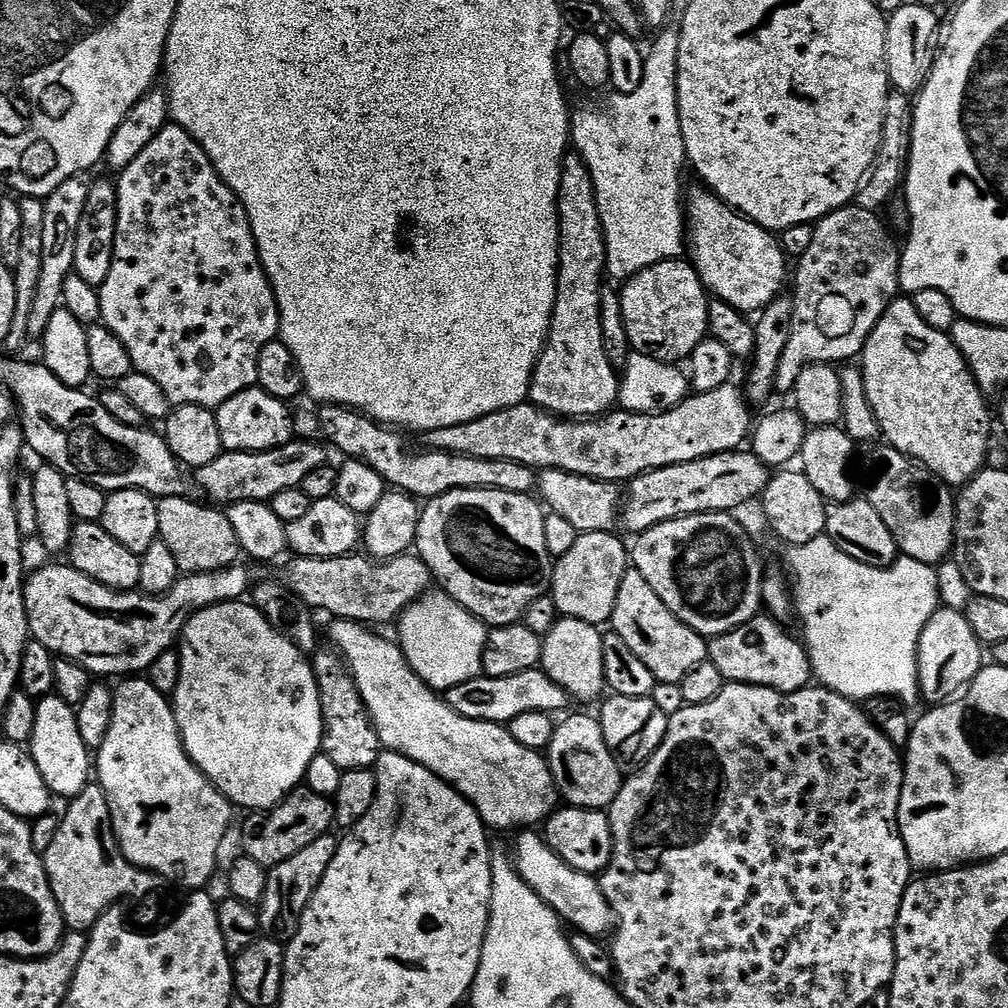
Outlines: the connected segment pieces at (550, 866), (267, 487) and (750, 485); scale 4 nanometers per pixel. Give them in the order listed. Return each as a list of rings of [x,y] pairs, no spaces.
[[[524,830],[519,833],[516,845],[510,848],[510,855],[516,865],[518,874],[550,906],[569,929],[581,932],[587,936],[604,938],[613,931],[614,917],[612,907],[600,889],[599,879],[593,873],[579,872],[571,868],[556,851],[544,841],[543,835],[536,830]]]
[[[294,438],[288,444],[265,452],[225,450],[218,458],[214,458],[214,462],[195,469],[195,487],[197,484],[209,496],[205,496],[209,501],[220,506],[251,500],[270,502],[274,498],[274,494],[282,494],[282,490],[299,488],[302,478],[306,478],[306,474],[310,474],[310,470],[318,470],[318,466],[326,463],[326,456],[318,444],[315,439]]]
[[[737,450],[735,452],[723,452],[722,454],[714,454],[713,456],[707,456],[706,458],[698,458],[694,462],[682,462],[681,464],[675,464],[674,466],[666,466],[665,468],[655,468],[653,472],[643,472],[641,476],[635,476],[632,481],[627,485],[626,491],[622,496],[622,528],[626,531],[632,532],[631,534],[639,534],[650,530],[654,526],[658,526],[662,522],[670,522],[671,520],[677,520],[683,516],[689,516],[690,514],[698,514],[699,512],[732,512],[740,508],[743,504],[748,504],[752,499],[763,497],[764,488],[768,485],[770,479],[769,465],[763,464],[757,456],[752,455],[748,450]]]

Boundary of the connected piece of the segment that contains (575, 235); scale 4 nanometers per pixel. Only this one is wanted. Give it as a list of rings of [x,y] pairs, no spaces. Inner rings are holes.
[[[568,154],[564,157],[564,163],[560,166],[560,197],[556,205],[560,219],[560,269],[556,275],[556,301],[544,351],[540,353],[540,361],[532,372],[530,400],[537,408],[543,408],[553,416],[595,418],[605,415],[615,405],[612,403],[620,392],[620,380],[616,377],[617,365],[606,354],[606,346],[602,342],[600,283],[606,280],[608,251],[596,205],[592,175],[579,154]]]

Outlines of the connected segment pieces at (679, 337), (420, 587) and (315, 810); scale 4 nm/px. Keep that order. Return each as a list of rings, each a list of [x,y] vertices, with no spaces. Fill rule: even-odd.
[[[687,259],[663,260],[643,268],[637,276],[629,276],[621,288],[624,289],[618,292],[620,313],[633,353],[649,356],[664,364],[679,365],[680,360],[687,361],[694,346],[709,335],[710,296],[700,275]]]
[[[364,554],[338,558],[310,558],[293,555],[292,561],[278,573],[285,588],[306,602],[317,613],[329,612],[338,620],[355,620],[365,626],[380,626],[395,621],[415,600],[433,587],[432,571],[416,554],[373,560]]]
[[[297,790],[287,796],[281,804],[264,814],[252,814],[240,832],[240,840],[244,843],[243,855],[254,858],[254,862],[271,866],[286,862],[286,858],[294,858],[298,850],[310,846],[314,838],[329,835],[334,824],[334,804],[329,797],[309,790]]]

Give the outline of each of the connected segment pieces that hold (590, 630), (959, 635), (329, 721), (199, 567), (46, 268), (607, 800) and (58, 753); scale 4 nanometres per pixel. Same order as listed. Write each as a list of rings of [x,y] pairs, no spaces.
[[[561,618],[554,630],[550,630],[548,635],[543,637],[544,649],[540,668],[550,679],[558,682],[558,686],[562,686],[562,690],[568,693],[573,701],[599,701],[605,695],[608,682],[604,665],[604,638],[605,633],[597,625]]]
[[[947,606],[937,608],[930,622],[926,622],[918,642],[919,695],[925,696],[932,706],[959,697],[985,664],[986,652],[974,634],[971,619]]]
[[[321,647],[312,660],[324,715],[323,755],[333,759],[336,766],[345,770],[375,769],[382,745],[372,724],[372,716],[360,697],[360,691],[354,682],[351,670],[344,663],[344,657],[335,647],[327,647]]]
[[[182,495],[162,496],[158,500],[160,539],[170,546],[181,573],[217,572],[232,567],[241,559],[242,553],[238,534],[234,534],[234,526],[230,526],[227,511],[208,502],[199,504],[196,500],[188,499],[187,495]]]
[[[83,175],[71,176],[58,190],[54,190],[44,200],[42,218],[42,268],[38,277],[37,292],[29,316],[28,335],[32,338],[43,337],[50,318],[61,307],[63,286],[69,275],[74,272],[74,246],[78,246],[78,222],[85,209],[89,181]]]
[[[595,715],[568,716],[559,721],[554,730],[554,738],[546,749],[548,765],[552,767],[552,776],[561,797],[564,796],[569,805],[574,808],[607,809],[620,793],[622,775],[621,761],[606,746],[606,738],[602,734],[602,726]]]
[[[45,696],[36,705],[34,734],[30,741],[32,761],[38,766],[42,778],[53,797],[71,798],[82,794],[94,776],[94,756],[82,742],[82,730],[78,726],[76,708],[61,696]]]

